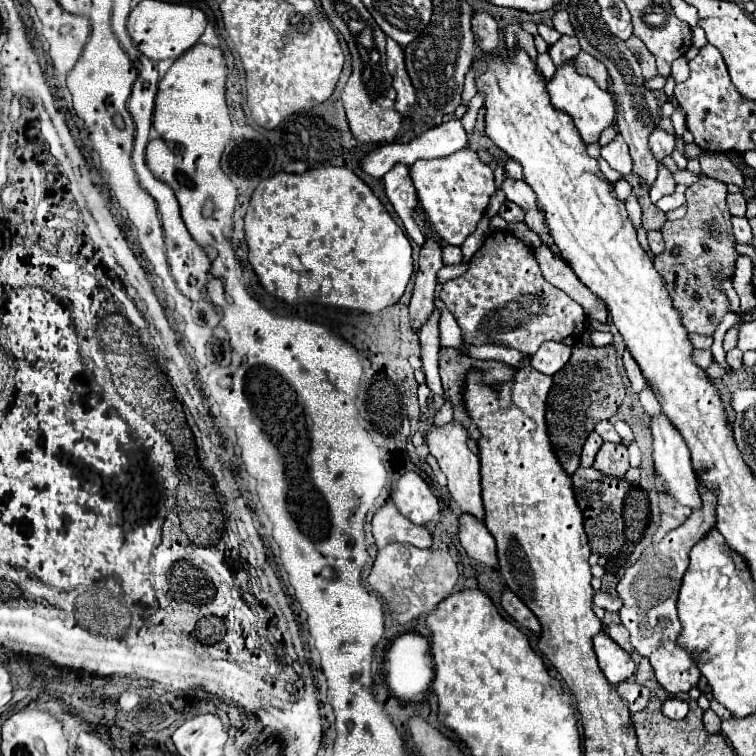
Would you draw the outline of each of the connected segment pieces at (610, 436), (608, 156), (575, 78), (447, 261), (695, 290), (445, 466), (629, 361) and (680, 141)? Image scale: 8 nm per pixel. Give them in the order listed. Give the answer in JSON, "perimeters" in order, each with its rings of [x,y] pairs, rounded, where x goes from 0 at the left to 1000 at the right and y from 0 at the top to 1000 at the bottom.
{"perimeters":[[[[794,557],[794,560],[788,562],[788,573],[791,573],[799,583],[820,586],[820,578],[817,578],[817,573],[815,573],[815,567],[812,567],[812,562],[810,562],[807,557]]],[[[817,181],[815,187],[810,187],[807,192],[796,194],[796,208],[804,213],[804,218],[810,224],[815,224],[817,229],[828,231],[836,226],[836,216],[833,216],[833,202],[828,194],[828,187],[823,181]]],[[[757,81],[749,83],[746,89],[741,89],[733,99],[730,107],[725,107],[725,123],[730,131],[730,139],[746,149],[751,149],[767,176],[767,181],[772,184],[772,189],[788,189],[794,184],[794,176],[804,168],[812,165],[812,155],[815,155],[815,144],[812,144],[812,131],[807,123],[796,120],[786,104],[765,99],[759,94]]],[[[590,324],[585,329],[585,345],[587,345],[587,351],[606,351],[606,348],[611,348],[611,332],[608,332],[608,327]]],[[[926,234],[921,242],[915,242],[907,250],[907,271],[910,271],[910,282],[897,290],[897,292],[884,292],[878,295],[878,300],[873,303],[876,313],[878,313],[878,332],[873,337],[868,337],[865,353],[868,358],[876,364],[881,382],[889,393],[892,409],[899,411],[899,425],[905,427],[905,433],[913,440],[929,440],[929,443],[942,443],[947,430],[955,425],[955,419],[963,414],[963,393],[947,382],[947,369],[939,364],[939,356],[950,358],[955,364],[955,369],[968,369],[971,361],[971,348],[976,335],[971,332],[971,311],[966,306],[966,279],[960,271],[960,245],[950,237],[942,234]]],[[[598,554],[595,560],[577,565],[569,562],[563,570],[563,589],[569,602],[579,610],[585,626],[593,634],[593,649],[598,655],[598,660],[608,668],[608,673],[614,679],[627,681],[630,687],[640,687],[640,668],[638,668],[638,657],[635,657],[635,607],[619,594],[619,567],[611,565],[608,557]]],[[[831,462],[825,464],[825,485],[828,485],[828,496],[831,496],[833,507],[836,507],[836,515],[839,515],[841,520],[847,520],[847,517],[854,512],[854,501],[852,501],[844,480],[839,478],[839,472],[833,470]]],[[[893,127],[886,131],[886,136],[894,142],[893,149],[888,152],[888,160],[892,168],[892,179],[894,185],[894,196],[899,197],[899,202],[905,202],[905,208],[910,210],[907,205],[907,197],[905,197],[905,184],[902,183],[903,176],[907,173],[907,156],[903,148],[898,143],[898,136]]]]}

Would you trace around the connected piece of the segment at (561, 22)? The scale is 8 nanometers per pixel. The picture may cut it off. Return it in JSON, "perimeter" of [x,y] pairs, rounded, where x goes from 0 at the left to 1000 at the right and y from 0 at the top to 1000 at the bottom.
{"perimeter":[[[738,15],[733,20],[733,38],[743,46],[759,46],[759,36],[754,33],[754,25],[751,25],[749,15]]]}

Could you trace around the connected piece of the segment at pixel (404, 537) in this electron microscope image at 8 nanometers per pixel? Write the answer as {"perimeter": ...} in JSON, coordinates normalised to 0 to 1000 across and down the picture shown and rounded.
{"perimeter":[[[516,663],[505,668],[492,684],[492,708],[497,713],[497,724],[505,726],[513,718],[542,718],[548,724],[563,726],[571,721],[571,708],[563,697],[542,692],[529,681],[524,668]]]}

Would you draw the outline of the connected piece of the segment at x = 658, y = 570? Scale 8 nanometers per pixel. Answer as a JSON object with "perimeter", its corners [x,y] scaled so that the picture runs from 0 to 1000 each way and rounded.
{"perimeter":[[[923,639],[923,652],[929,660],[929,671],[918,673],[915,681],[899,697],[889,700],[873,718],[857,721],[847,739],[825,755],[823,766],[815,774],[815,782],[823,792],[823,806],[817,808],[820,821],[833,837],[836,856],[860,874],[870,903],[892,919],[910,917],[915,909],[921,909],[926,898],[926,888],[915,864],[897,856],[894,851],[902,835],[894,811],[894,795],[902,774],[902,761],[910,753],[910,731],[947,692],[947,655],[929,639]]]}

